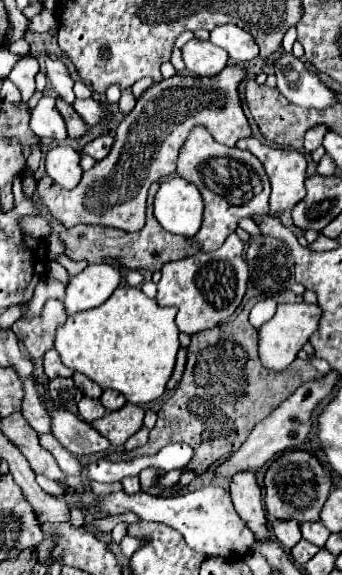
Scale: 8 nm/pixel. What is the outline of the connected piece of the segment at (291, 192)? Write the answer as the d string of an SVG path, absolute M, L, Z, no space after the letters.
M254 136L236 142L238 148L252 152L262 164L272 184L270 212L282 212L294 208L304 198L306 158L292 148L270 148Z

